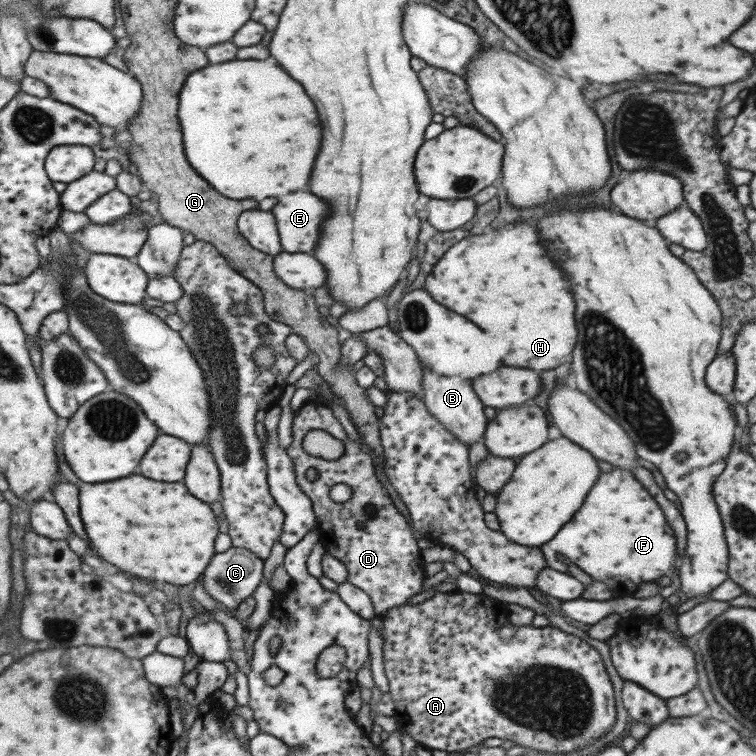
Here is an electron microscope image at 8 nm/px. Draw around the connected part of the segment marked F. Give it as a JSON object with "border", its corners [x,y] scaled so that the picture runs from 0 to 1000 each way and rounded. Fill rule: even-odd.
{"border":[[[810,616],[807,624],[794,624],[788,640],[783,643],[778,659],[772,659],[770,675],[765,675],[746,698],[742,698],[735,709],[717,724],[722,749],[751,758],[751,751],[762,746],[786,767],[800,770],[812,790],[836,788],[852,770],[864,770],[876,762],[881,762],[892,751],[894,738],[896,716],[892,701],[881,688],[881,681],[868,660],[857,651],[857,647],[839,630],[839,626]]]}

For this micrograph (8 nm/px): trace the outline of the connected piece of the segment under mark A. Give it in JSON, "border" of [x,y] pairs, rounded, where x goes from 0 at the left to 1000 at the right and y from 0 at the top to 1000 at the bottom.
{"border":[[[615,782],[597,783],[597,784],[583,784],[579,783],[574,786],[567,792],[561,794],[554,799],[532,799],[532,802],[526,802],[526,804],[519,804],[519,807],[513,807],[511,812],[504,813],[507,823],[507,835],[505,835],[505,852],[507,852],[507,862],[505,862],[505,874],[508,874],[508,892],[513,898],[515,905],[515,915],[519,917],[519,923],[524,927],[524,939],[522,939],[522,950],[525,951],[525,958],[528,964],[534,968],[540,968],[549,980],[553,981],[554,989],[557,993],[567,995],[570,992],[583,992],[590,993],[591,996],[603,995],[603,993],[616,993],[623,987],[630,987],[632,984],[638,984],[643,976],[664,976],[669,984],[672,981],[680,981],[680,985],[692,987],[694,989],[706,991],[720,997],[759,997],[759,993],[765,993],[772,991],[772,987],[780,987],[780,984],[786,984],[791,976],[799,974],[804,966],[810,966],[810,960],[812,960],[815,955],[815,925],[812,925],[812,910],[810,909],[810,902],[804,896],[804,890],[802,889],[802,884],[799,882],[799,876],[795,865],[782,853],[778,852],[772,845],[759,841],[757,839],[751,839],[738,829],[729,828],[728,825],[720,831],[706,831],[706,828],[680,828],[677,823],[675,823],[675,807],[672,799],[668,796],[659,796],[655,792],[648,791],[642,786],[624,786]]]}

